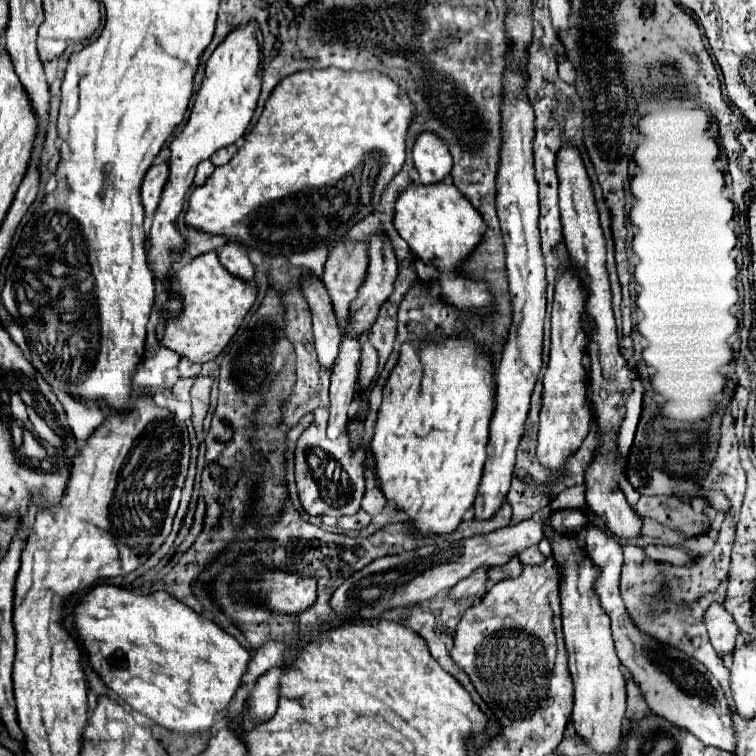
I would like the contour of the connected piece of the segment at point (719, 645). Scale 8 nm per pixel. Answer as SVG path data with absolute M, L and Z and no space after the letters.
M713 603L705 613L705 627L709 631L711 645L715 645L715 651L721 657L729 657L735 649L737 639L737 625L733 617L723 609L723 605Z

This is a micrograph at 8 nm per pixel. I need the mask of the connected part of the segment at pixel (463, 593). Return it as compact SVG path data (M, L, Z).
M479 567L475 573L471 573L467 579L459 581L451 591L447 591L447 599L467 599L467 597L481 597L485 593L485 581L487 581L487 567Z

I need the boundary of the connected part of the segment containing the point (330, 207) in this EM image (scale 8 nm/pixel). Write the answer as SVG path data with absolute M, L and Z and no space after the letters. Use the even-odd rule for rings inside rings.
M335 67L297 71L271 91L257 125L233 159L223 167L215 167L207 183L193 191L185 223L201 233L239 241L247 251L259 249L267 255L303 253L315 247L331 249L345 239L355 223L377 209L385 183L401 171L405 133L413 113L409 97L379 71L359 73Z

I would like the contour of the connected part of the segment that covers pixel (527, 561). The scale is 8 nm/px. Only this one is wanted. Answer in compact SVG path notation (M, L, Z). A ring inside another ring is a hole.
M527 547L527 551L521 551L517 557L523 565L541 565L545 561L545 555L537 547Z

